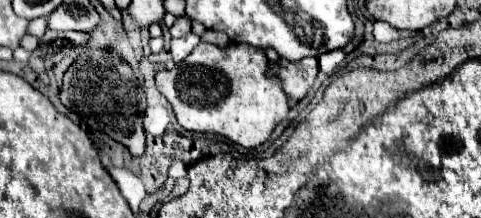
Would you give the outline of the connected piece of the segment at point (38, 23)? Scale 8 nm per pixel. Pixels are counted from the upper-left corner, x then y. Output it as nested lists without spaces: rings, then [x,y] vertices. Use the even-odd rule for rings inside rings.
[[[36,18],[30,22],[28,26],[28,34],[34,34],[34,36],[44,36],[44,32],[48,30],[48,18]]]

